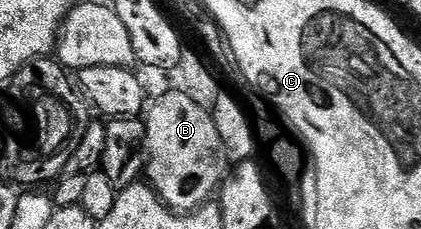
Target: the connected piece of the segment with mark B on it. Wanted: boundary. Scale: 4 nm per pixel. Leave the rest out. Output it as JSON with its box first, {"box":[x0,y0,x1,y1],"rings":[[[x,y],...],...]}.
{"box":[143,90,226,213],"rings":[[[168,90],[154,103],[152,100],[143,115],[147,179],[168,207],[178,213],[192,213],[204,210],[212,200],[209,198],[213,194],[214,198],[226,182],[225,142],[210,110],[191,101],[185,92]]]}

